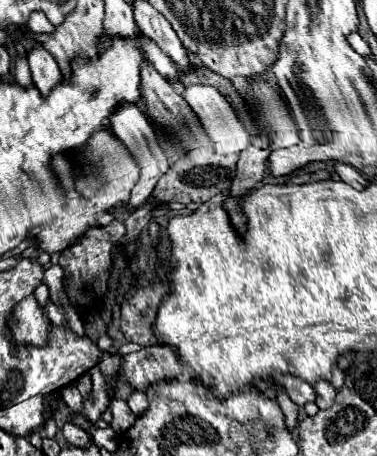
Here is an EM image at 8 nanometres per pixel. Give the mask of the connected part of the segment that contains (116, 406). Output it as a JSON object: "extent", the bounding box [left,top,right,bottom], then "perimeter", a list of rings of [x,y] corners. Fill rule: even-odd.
{"extent":[112,399,134,433],"perimeter":[[[114,399],[112,401],[112,429],[116,433],[120,431],[128,431],[128,427],[132,427],[132,421],[134,417],[130,415],[130,409],[126,405],[126,401],[120,401],[120,399]]]}

